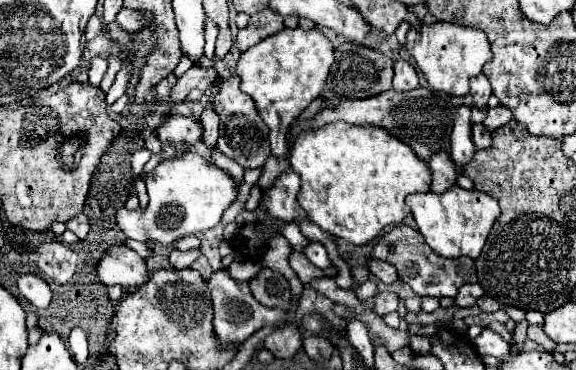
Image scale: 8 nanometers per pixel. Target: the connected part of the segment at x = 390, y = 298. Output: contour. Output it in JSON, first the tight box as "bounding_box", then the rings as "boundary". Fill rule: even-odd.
{"bounding_box":[374,291,400,315],"boundary":[[[382,291],[374,297],[374,313],[376,315],[386,315],[386,313],[392,313],[396,311],[400,299],[396,293],[390,293],[390,291]]]}

